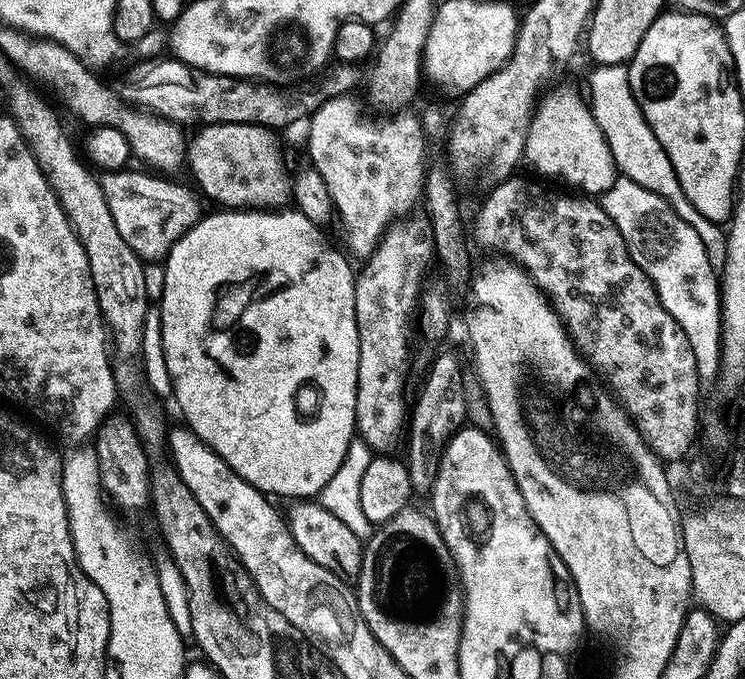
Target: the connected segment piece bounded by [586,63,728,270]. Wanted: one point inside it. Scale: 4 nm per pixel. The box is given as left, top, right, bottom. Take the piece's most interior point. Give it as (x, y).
(638, 155)

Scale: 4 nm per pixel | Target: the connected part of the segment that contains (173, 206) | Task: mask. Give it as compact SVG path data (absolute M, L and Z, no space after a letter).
M128 171L104 172L100 176L102 194L106 194L106 206L110 206L110 215L114 218L114 226L118 226L118 234L122 234L126 246L130 246L130 250L134 250L134 254L138 254L140 259L145 262L163 261L170 249L202 219L201 197L191 187L188 189L184 184L175 184L172 178L165 178L160 174L147 176L144 172Z

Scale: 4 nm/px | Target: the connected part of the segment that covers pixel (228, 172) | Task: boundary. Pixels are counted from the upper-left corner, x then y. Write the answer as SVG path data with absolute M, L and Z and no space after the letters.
M205 124L199 131L187 145L186 164L188 168L192 167L195 187L205 197L208 195L210 199L217 200L220 203L217 205L228 210L280 210L293 199L293 177L288 176L284 152L273 129L264 128L261 124Z

